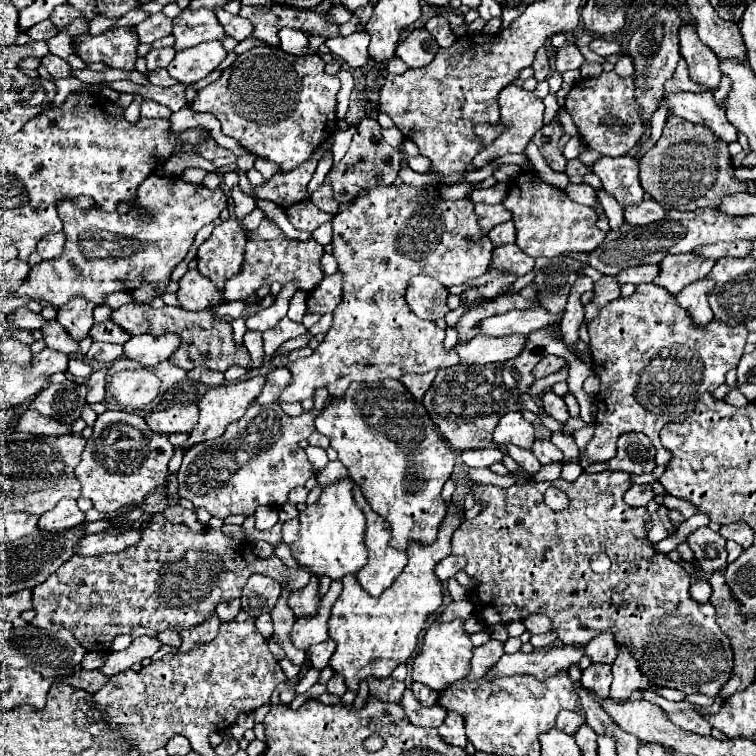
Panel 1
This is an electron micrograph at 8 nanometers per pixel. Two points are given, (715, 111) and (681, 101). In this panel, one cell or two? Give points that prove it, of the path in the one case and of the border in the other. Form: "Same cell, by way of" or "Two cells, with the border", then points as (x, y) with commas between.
Same cell, by way of (698, 104)

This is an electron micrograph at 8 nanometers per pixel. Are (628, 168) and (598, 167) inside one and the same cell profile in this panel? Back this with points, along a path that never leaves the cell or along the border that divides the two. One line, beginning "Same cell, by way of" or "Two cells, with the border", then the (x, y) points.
Same cell, by way of (626, 163)

